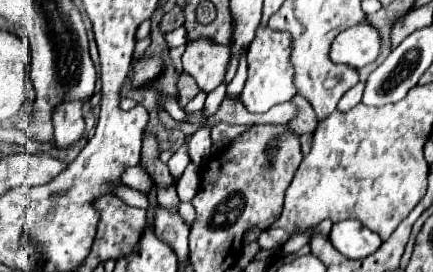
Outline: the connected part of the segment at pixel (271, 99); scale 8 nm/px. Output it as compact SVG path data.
M261 27L257 29L255 41L251 43L249 53L247 53L249 71L247 71L245 89L241 93L241 101L245 103L245 107L249 111L253 111L253 113L269 111L273 105L285 103L297 94L296 87L293 87L293 67L289 63L289 53L291 53L289 33L271 31L269 27L267 29L261 29Z

